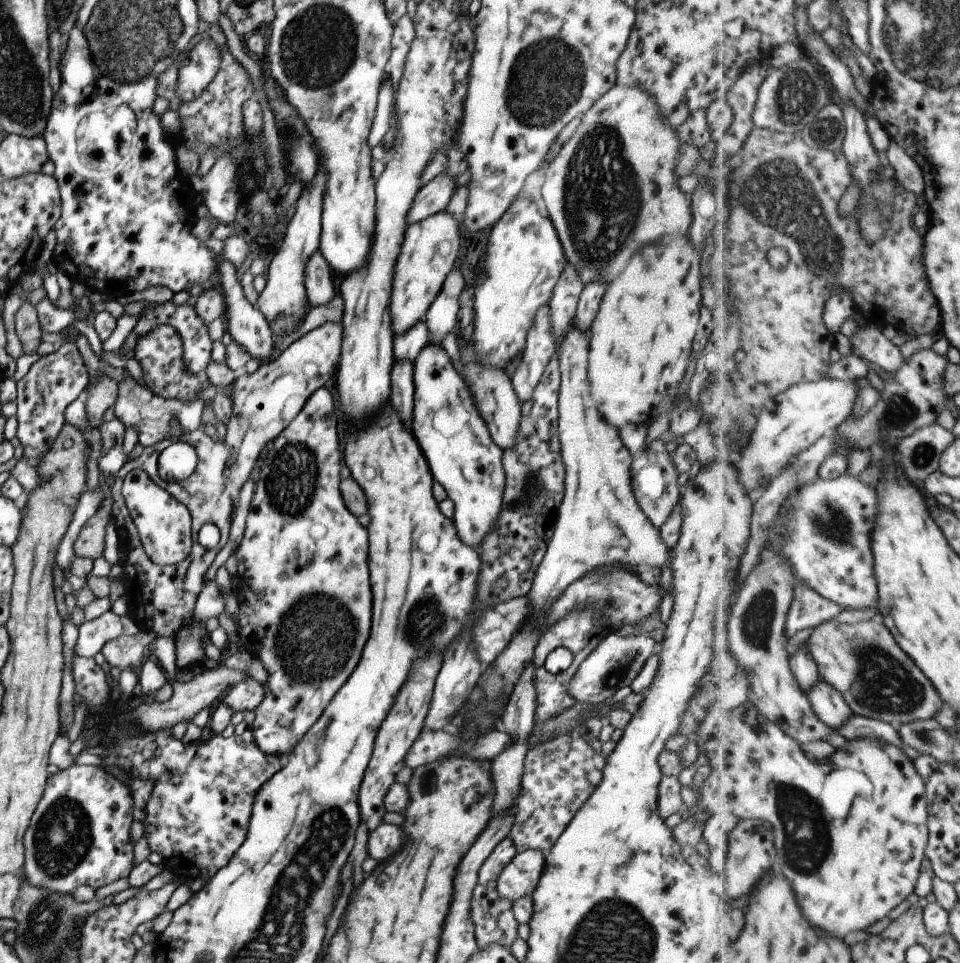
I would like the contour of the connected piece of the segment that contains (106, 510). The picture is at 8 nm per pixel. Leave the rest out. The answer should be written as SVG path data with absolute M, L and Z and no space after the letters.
M103 498L96 513L90 517L74 542L73 549L76 555L91 558L103 556L105 549L105 530L110 521L113 507L113 498Z

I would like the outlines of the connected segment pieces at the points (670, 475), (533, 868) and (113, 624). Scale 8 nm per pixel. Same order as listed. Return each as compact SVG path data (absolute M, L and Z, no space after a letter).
M656 439L648 449L644 449L640 454L633 457L631 473L631 485L642 512L657 529L660 529L660 526L666 522L668 516L672 514L674 506L681 498L678 483L676 483L679 472L671 461L665 443Z
M529 850L518 853L497 878L497 891L512 903L532 895L544 867L544 852Z
M107 610L99 617L79 626L79 637L75 654L83 657L94 657L109 640L122 635L138 634L140 626L127 614L119 615Z

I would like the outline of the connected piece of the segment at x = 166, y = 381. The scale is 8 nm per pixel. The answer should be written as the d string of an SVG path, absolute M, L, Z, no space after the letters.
M163 324L150 329L144 336L139 336L133 350L133 358L140 363L146 387L152 393L165 399L178 399L185 403L198 400L202 391L202 375L187 371L183 359L183 340L178 331L169 324Z

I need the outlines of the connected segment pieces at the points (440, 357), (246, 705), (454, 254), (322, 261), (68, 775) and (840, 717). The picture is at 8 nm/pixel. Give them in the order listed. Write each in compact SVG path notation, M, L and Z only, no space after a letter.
M426 343L413 362L414 404L411 429L428 461L433 480L439 482L455 506L452 518L462 542L479 548L494 526L501 511L506 479L502 462L503 450L494 442L487 424L477 411L469 388L452 365L452 359L438 343Z
M248 677L228 690L221 702L230 705L230 708L233 708L235 712L245 713L248 710L256 710L264 697L265 688L252 677Z
M440 211L420 222L412 223L406 229L405 239L394 266L391 288L390 314L394 335L407 331L425 318L447 274L456 264L460 248L460 226L459 218L453 217L449 212Z
M319 250L310 257L303 275L307 302L311 307L324 306L337 295L332 285L333 272L334 270Z
M71 765L66 769L58 769L53 775L49 775L43 790L42 798L35 808L34 814L31 816L28 828L23 836L23 843L25 846L25 876L31 885L39 889L46 889L51 893L72 893L78 886L88 884L94 889L98 889L105 884L112 884L120 878L128 878L132 870L132 863L134 860L133 844L130 840L130 825L132 824L132 808L133 799L130 788L126 786L120 779L117 779L108 770L89 765Z
M824 676L809 692L809 697L813 702L818 718L824 720L836 731L842 728L847 720L856 715L848 704L844 693L834 687Z

